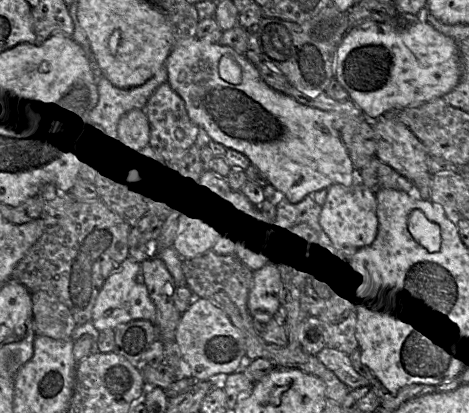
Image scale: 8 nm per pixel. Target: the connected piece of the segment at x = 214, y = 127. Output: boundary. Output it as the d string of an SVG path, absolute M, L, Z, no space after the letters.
M194 37L174 45L167 57L165 67L168 74L167 82L184 101L190 120L204 129L212 141L222 144L227 149L233 149L245 155L251 164L261 171L269 184L281 192L289 203L297 204L309 194L322 189L328 189L332 185L352 186L356 182L359 182L358 171L351 162L348 151L341 139L340 131L334 128L333 116L320 109L300 104L294 98L270 88L261 78L257 67L247 60L244 54L238 54L229 46L216 42L202 41Z

